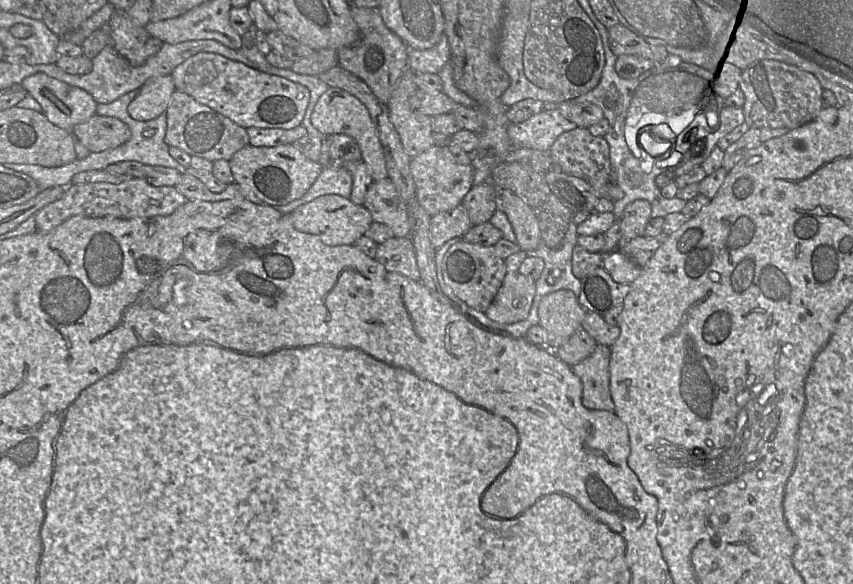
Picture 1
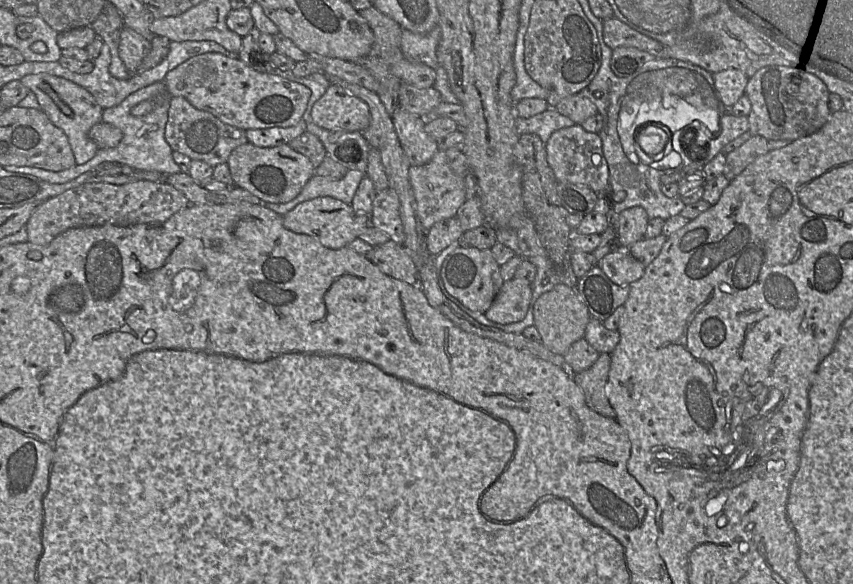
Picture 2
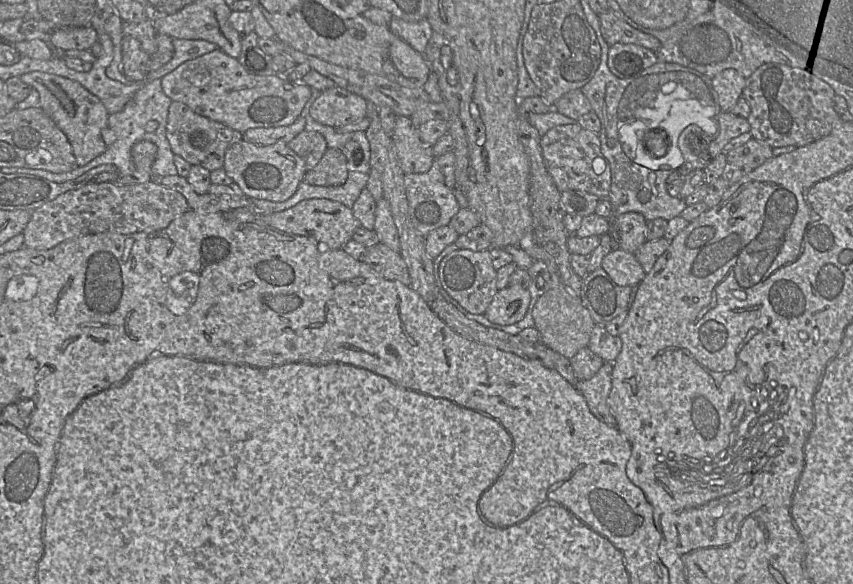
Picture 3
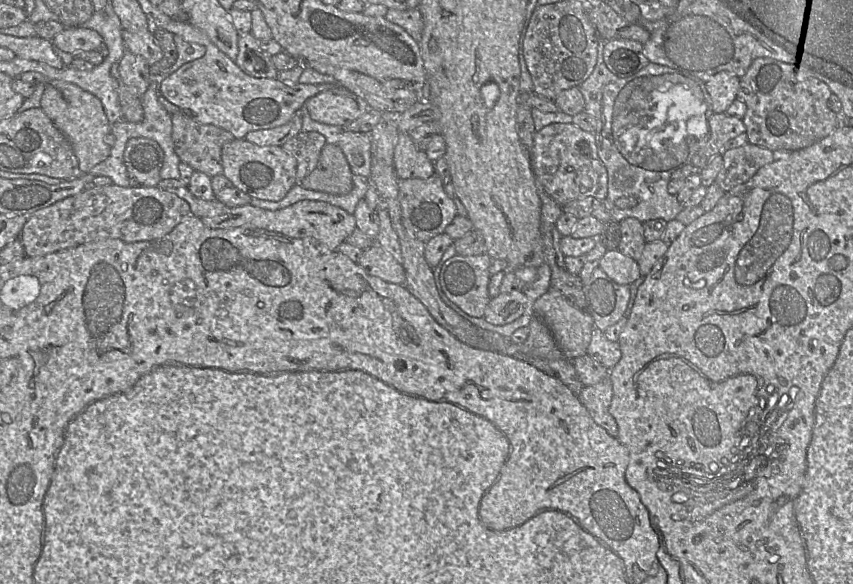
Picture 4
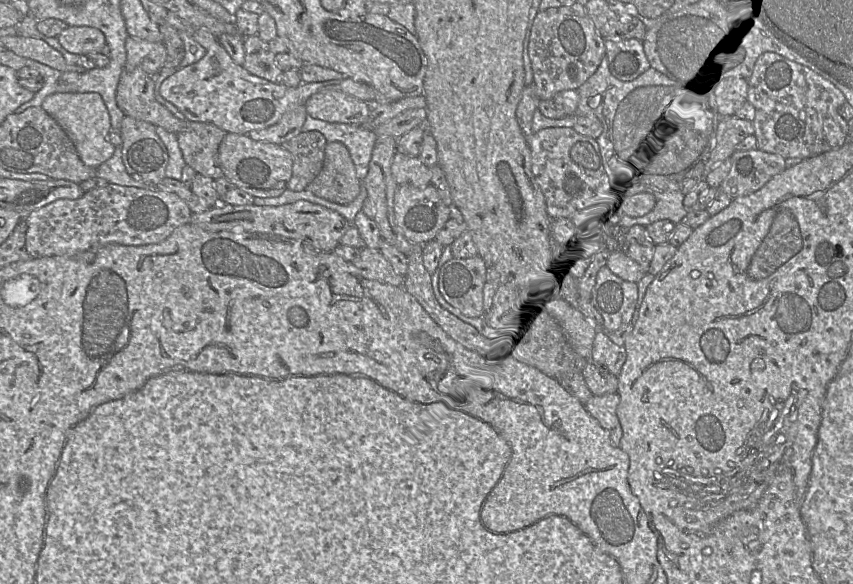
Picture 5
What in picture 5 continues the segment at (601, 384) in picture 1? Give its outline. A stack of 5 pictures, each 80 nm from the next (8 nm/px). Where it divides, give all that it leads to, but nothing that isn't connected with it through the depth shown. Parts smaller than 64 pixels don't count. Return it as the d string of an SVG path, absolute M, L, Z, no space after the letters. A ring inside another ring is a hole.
M617 392L601 396L592 395L584 404L587 412L609 432L610 440L616 447L620 447L622 427L617 417L617 407L620 397Z

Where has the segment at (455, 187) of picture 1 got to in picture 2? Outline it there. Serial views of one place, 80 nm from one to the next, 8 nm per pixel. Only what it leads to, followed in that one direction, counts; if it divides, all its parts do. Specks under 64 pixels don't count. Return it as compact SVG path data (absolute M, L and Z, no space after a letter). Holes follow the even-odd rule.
M440 148L430 162L422 166L410 166L409 178L414 190L419 221L428 231L434 224L455 217L466 201L465 175L457 175L449 166L446 152Z

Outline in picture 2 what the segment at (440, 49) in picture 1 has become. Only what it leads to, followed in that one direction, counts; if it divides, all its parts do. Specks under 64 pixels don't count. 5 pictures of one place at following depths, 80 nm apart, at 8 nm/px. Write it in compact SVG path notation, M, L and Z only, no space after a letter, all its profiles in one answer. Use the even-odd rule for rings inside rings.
M438 26L425 34L402 29L400 36L401 51L406 59L425 64L434 70L439 66L436 49L441 38L441 30Z

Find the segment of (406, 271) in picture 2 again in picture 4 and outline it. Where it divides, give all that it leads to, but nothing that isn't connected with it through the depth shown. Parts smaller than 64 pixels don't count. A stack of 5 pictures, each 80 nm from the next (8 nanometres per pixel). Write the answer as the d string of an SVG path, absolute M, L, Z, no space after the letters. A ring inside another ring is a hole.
M373 244L364 250L358 264L371 276L378 277L385 282L404 285L406 273L402 263L380 245Z

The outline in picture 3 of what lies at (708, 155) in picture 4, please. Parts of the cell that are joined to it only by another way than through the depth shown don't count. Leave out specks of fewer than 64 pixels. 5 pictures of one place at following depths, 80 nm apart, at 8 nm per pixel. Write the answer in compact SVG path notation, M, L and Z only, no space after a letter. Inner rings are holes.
M720 112L718 115L718 133L707 145L710 160L724 152L731 139L750 131L750 125L746 118L734 115L731 112Z

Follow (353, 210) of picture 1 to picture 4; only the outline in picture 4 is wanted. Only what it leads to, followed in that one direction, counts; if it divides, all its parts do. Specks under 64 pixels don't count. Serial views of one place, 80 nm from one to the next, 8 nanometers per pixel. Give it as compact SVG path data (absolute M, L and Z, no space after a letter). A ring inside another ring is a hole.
M302 200L279 210L265 210L250 204L229 208L216 216L201 218L203 223L213 229L229 229L237 227L254 227L290 238L311 239L326 251L338 250L355 230L355 217L340 207L323 201Z

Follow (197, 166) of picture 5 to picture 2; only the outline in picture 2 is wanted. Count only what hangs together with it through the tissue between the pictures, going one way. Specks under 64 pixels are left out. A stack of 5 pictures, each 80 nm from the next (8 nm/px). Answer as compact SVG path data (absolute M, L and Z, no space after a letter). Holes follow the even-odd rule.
M181 96L169 98L164 136L173 151L182 153L191 160L203 161L212 167L226 163L235 148L248 143L244 130L225 124L211 113L193 107Z

